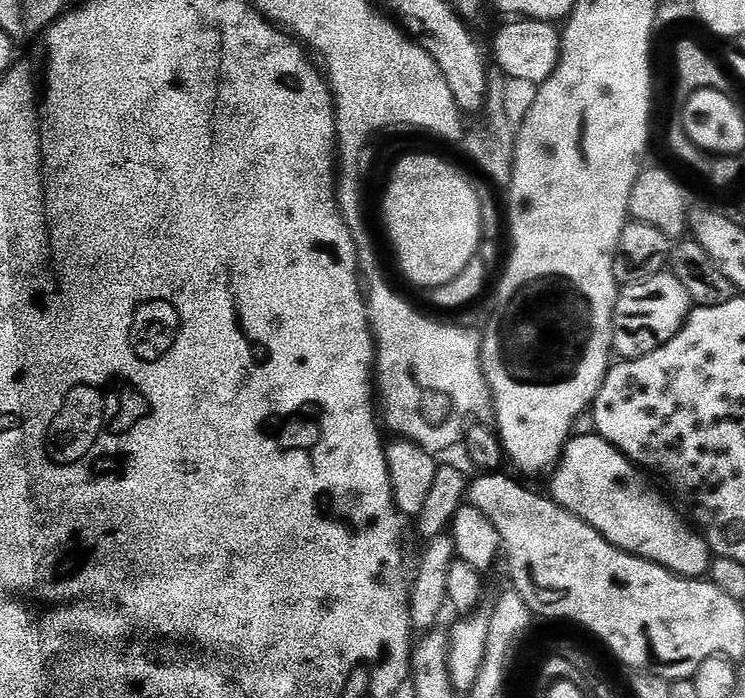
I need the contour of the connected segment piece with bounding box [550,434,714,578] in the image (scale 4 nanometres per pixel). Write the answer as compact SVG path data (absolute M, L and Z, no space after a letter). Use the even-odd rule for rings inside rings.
M576 434L569 439L551 473L550 496L558 506L598 530L615 548L661 564L676 576L707 577L714 559L707 540L683 515L676 516L675 510L640 475L641 469L601 436Z

